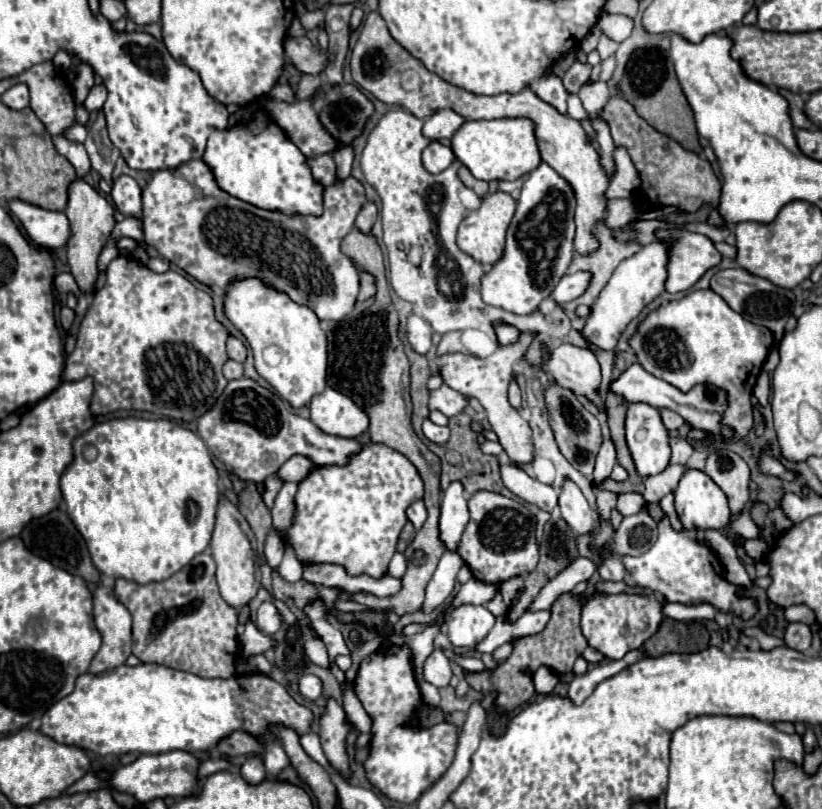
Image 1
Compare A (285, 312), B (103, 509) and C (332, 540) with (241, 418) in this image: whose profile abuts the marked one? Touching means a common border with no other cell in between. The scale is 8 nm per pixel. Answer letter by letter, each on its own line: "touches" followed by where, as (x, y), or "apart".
A: touches (286, 401)
B: touches (203, 442)
C: touches (347, 461)

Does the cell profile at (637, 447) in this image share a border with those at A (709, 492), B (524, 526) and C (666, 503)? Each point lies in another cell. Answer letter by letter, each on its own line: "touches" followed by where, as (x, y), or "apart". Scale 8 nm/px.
A: apart
B: apart
C: apart

